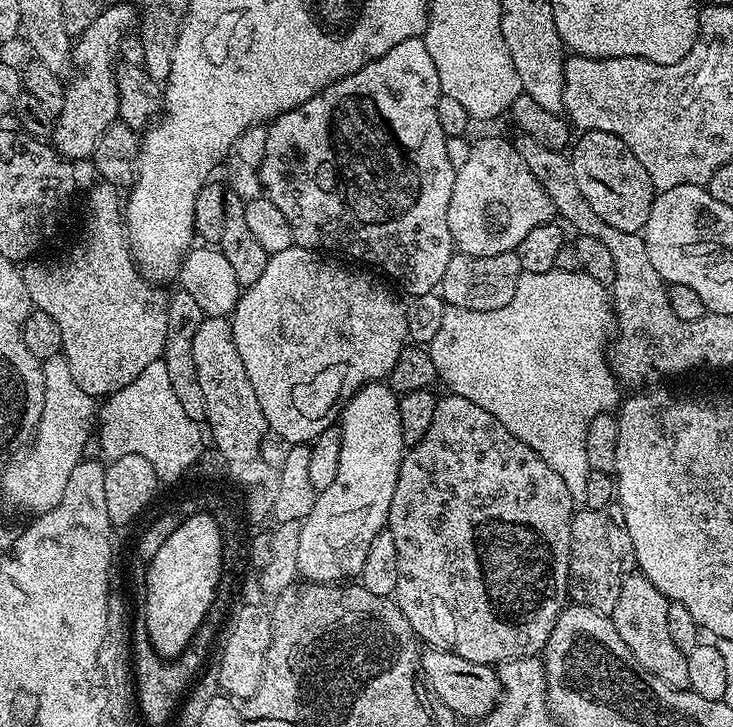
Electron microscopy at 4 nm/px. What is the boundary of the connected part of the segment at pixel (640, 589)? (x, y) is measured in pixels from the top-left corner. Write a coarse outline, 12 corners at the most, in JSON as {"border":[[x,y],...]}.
{"border":[[643,574],[625,576],[610,619],[654,678],[688,688],[670,639],[670,601]]}

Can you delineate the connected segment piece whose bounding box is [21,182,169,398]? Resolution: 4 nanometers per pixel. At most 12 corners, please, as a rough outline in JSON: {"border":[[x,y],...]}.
{"border":[[112,184],[63,260],[29,261],[33,307],[90,398],[163,357],[169,293],[132,259]]}

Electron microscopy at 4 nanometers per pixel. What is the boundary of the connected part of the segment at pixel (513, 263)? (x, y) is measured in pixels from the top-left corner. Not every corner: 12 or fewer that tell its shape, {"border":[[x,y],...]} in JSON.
{"border":[[516,251],[456,252],[438,295],[449,308],[502,310],[518,290]]}

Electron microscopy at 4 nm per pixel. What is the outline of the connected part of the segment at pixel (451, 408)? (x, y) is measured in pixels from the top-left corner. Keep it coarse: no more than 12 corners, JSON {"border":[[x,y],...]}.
{"border":[[441,395],[386,531],[427,647],[500,666],[569,599],[574,501]]}

